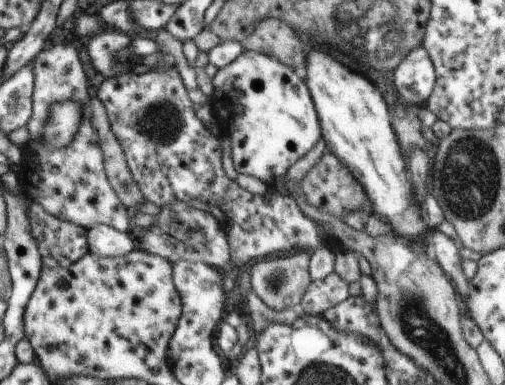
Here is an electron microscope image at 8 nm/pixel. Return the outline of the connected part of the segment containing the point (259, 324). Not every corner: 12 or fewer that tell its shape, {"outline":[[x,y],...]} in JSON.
{"outline":[[254,292],[244,298],[254,335],[268,324],[292,323],[299,306],[276,311]]}

